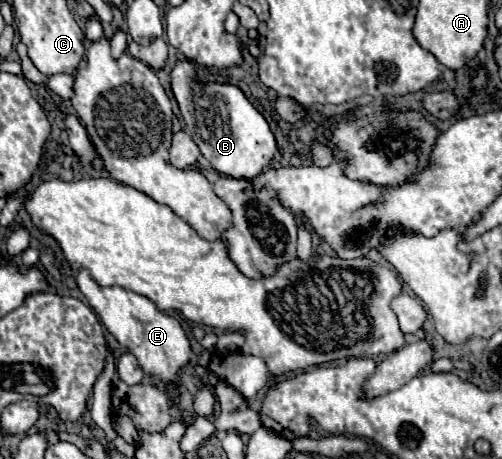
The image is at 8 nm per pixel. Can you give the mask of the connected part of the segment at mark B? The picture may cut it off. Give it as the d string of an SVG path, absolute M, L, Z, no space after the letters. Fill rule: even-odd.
M188 59L176 61L170 79L172 93L178 101L188 135L218 173L236 179L254 179L264 167L270 165L276 153L276 139L268 121L248 101L240 87L230 83L202 83L198 79L196 63Z

